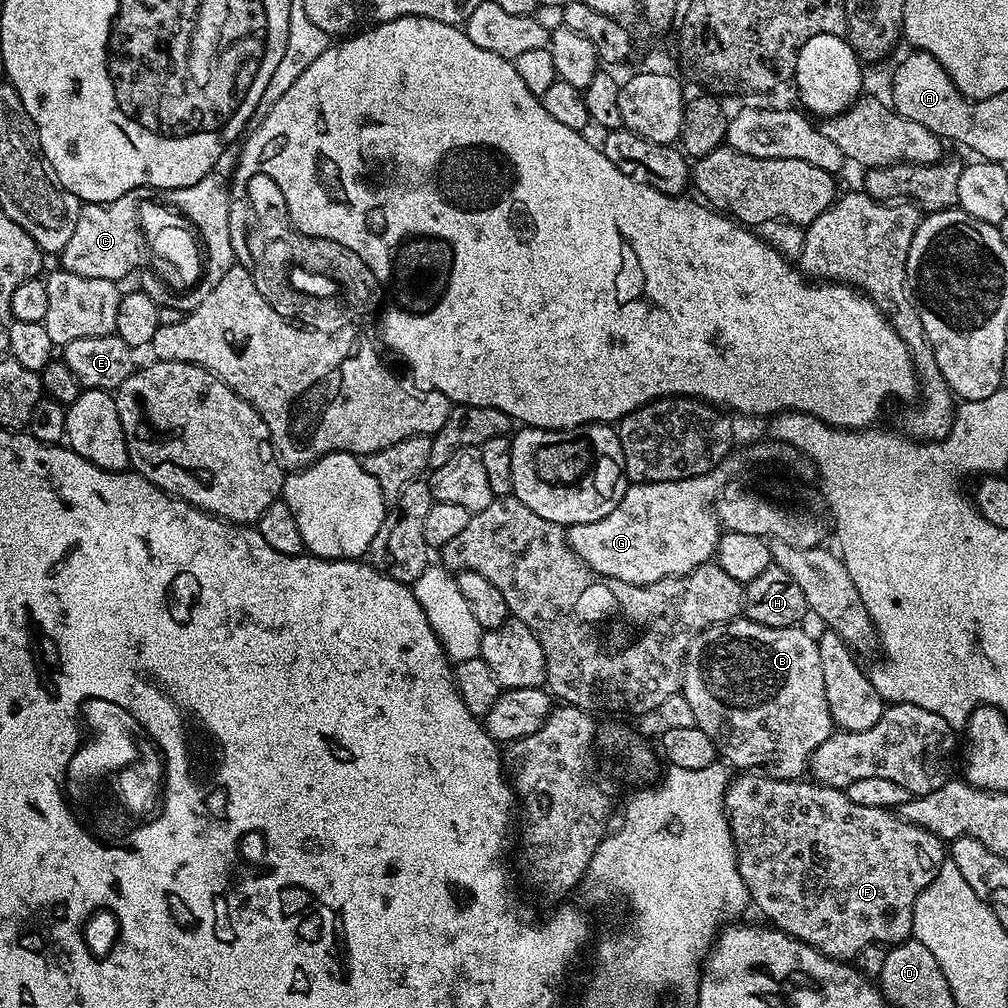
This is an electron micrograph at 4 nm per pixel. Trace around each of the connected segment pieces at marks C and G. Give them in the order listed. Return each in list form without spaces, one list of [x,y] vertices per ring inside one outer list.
[[[139,191],[127,192],[109,204],[84,204],[70,242],[66,242],[58,254],[59,267],[65,272],[82,274],[82,278],[106,278],[117,282],[130,275],[146,256],[146,241],[140,231],[140,196]]]
[[[739,450],[733,451],[716,468],[706,474],[698,474],[685,480],[670,482],[650,482],[649,484],[629,483],[626,494],[622,494],[622,502],[606,514],[606,518],[598,518],[598,522],[574,524],[567,529],[568,544],[594,570],[603,576],[618,578],[631,584],[649,584],[658,582],[667,576],[690,574],[698,566],[709,563],[716,555],[720,544],[722,525],[716,515],[715,503],[723,493],[724,487],[744,468],[748,456]]]

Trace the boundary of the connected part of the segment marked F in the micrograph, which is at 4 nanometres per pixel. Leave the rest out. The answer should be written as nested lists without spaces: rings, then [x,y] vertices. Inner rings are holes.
[[[748,770],[729,783],[724,792],[724,811],[728,814],[728,825],[732,831],[732,841],[736,847],[736,861],[738,862],[738,874],[742,874],[742,882],[748,891],[748,899],[765,916],[767,923],[773,928],[782,930],[795,940],[803,944],[814,946],[822,954],[826,954],[835,960],[851,961],[862,946],[871,944],[883,944],[891,946],[900,944],[903,940],[912,936],[912,923],[914,922],[914,906],[918,894],[934,882],[938,870],[946,862],[946,844],[939,836],[930,834],[917,824],[911,824],[909,820],[903,820],[895,811],[874,806],[858,806],[858,802],[850,802],[847,791],[831,788],[830,785],[813,782],[808,778],[794,780],[779,780],[767,774],[761,774],[756,770]]]

